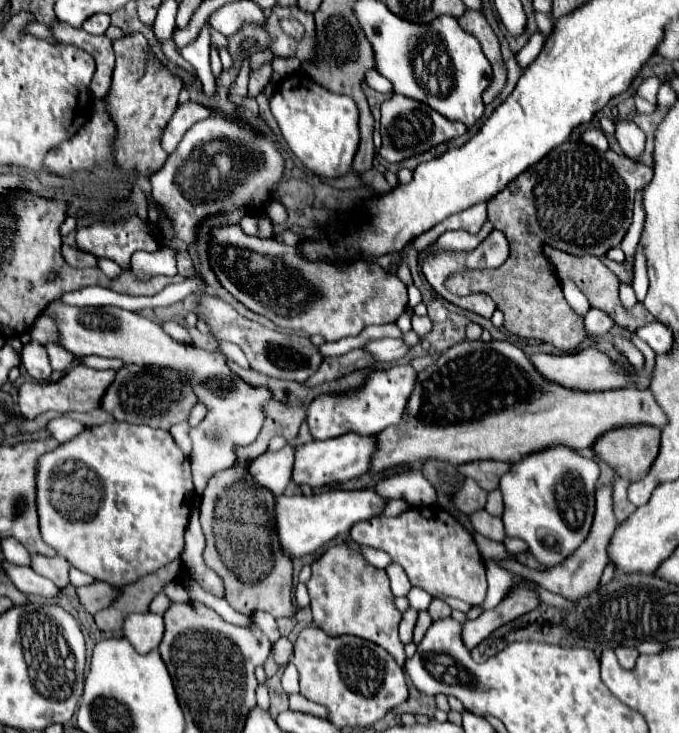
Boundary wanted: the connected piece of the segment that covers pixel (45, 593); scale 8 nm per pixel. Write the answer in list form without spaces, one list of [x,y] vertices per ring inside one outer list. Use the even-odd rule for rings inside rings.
[[[4,561],[2,563],[6,575],[12,579],[12,583],[22,591],[22,593],[28,593],[28,595],[38,595],[38,597],[44,597],[44,599],[50,599],[58,593],[58,587],[48,581],[46,577],[40,577],[32,567],[24,567],[24,565],[14,565],[10,561]]]

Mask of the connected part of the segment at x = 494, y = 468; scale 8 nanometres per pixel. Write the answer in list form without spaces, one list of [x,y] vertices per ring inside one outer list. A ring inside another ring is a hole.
[[[472,461],[456,467],[456,473],[474,479],[486,491],[492,491],[498,487],[500,475],[506,473],[508,467],[510,463],[502,463],[502,461]]]

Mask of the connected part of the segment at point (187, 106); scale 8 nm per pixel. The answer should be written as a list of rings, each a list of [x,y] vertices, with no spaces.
[[[192,101],[180,105],[180,107],[176,109],[176,113],[172,115],[172,119],[168,121],[166,129],[164,129],[164,135],[162,135],[162,147],[164,147],[164,151],[166,151],[166,153],[172,153],[172,151],[176,149],[176,145],[180,143],[182,135],[184,135],[196,121],[206,119],[206,117],[210,117],[210,115],[212,115],[212,113],[210,113],[206,107],[202,107],[202,105],[198,105],[198,103],[192,103]]]

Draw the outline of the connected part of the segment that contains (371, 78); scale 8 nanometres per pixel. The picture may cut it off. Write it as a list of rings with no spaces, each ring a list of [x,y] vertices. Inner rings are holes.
[[[370,69],[370,73],[366,73],[366,83],[376,89],[376,91],[382,91],[382,93],[388,93],[392,91],[392,85],[376,71],[376,69]]]

